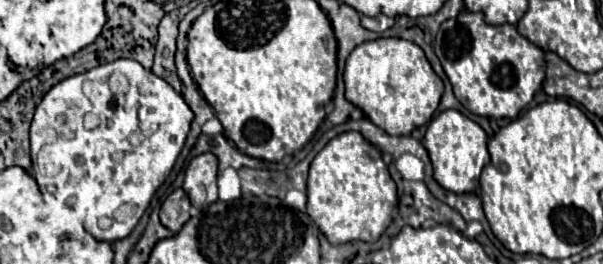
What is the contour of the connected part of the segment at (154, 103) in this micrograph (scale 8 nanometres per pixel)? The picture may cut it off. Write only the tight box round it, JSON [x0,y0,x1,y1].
[30,59,194,243]

